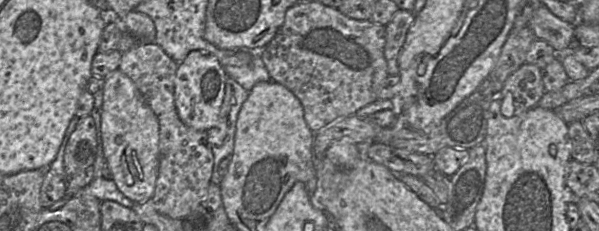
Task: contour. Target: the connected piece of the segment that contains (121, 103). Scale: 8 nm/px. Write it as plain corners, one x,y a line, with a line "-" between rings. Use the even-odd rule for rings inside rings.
117,69
107,75
103,88
102,142
105,161
108,163
113,181
118,190
135,203
151,200
159,171
159,121
135,83

